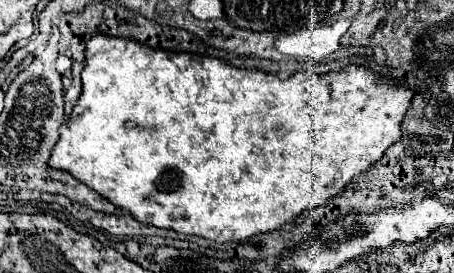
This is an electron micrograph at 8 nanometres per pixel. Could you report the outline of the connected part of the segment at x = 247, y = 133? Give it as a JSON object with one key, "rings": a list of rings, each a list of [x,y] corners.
{"rings":[[[93,34],[85,50],[85,68],[81,72],[83,92],[69,116],[61,126],[61,136],[51,150],[49,166],[73,174],[77,180],[83,180],[89,188],[99,192],[111,204],[127,208],[139,222],[153,224],[157,228],[171,228],[181,234],[195,234],[215,242],[235,242],[245,240],[255,234],[277,230],[281,224],[291,222],[299,212],[321,206],[327,198],[339,194],[355,176],[371,168],[385,150],[401,138],[401,122],[405,112],[411,106],[415,92],[393,78],[383,78],[367,66],[351,64],[341,72],[313,74],[297,72],[281,80],[277,74],[263,70],[247,70],[231,66],[225,60],[191,54],[191,52],[171,52],[163,48],[149,48],[133,38]]]}

